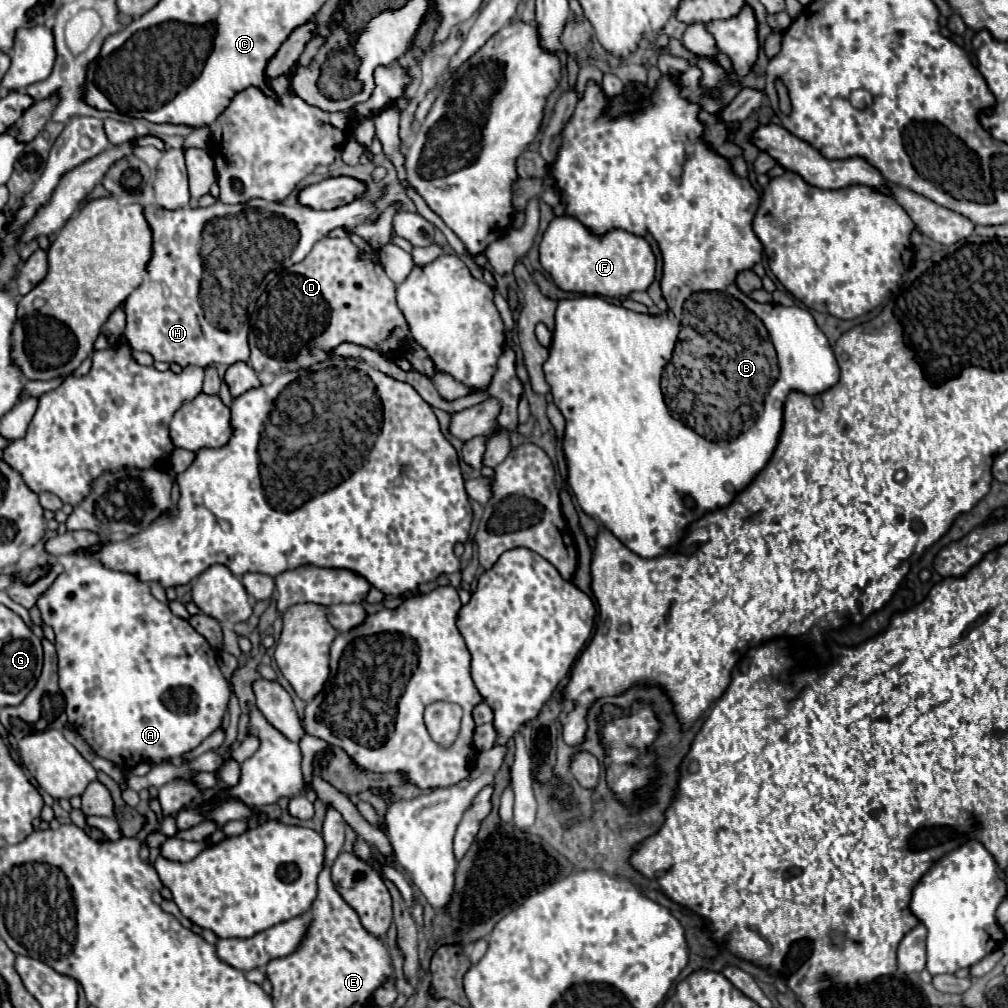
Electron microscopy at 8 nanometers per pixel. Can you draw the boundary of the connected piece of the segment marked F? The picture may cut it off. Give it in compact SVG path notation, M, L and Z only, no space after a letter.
M553 218L543 234L539 258L545 272L565 292L597 294L605 298L623 298L637 290L647 290L655 280L657 260L645 238L625 230L611 230L605 236L593 236L575 218Z

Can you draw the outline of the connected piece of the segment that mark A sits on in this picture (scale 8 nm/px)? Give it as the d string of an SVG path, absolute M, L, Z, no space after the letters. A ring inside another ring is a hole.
M83 562L75 564L71 570L63 572L45 596L37 600L37 608L41 610L41 618L47 626L55 630L57 638L57 658L59 658L59 688L67 702L67 718L69 724L79 732L79 736L95 750L97 756L111 760L119 768L131 768L131 762L143 762L143 760L171 760L175 756L183 756L191 750L195 750L207 736L211 736L223 720L223 714L227 712L229 702L229 686L227 680L221 676L221 670L217 666L217 652L209 646L209 642L187 622L171 614L169 606L155 600L149 592L147 584L141 584L141 580L133 580L133 576L125 572L113 572L97 562Z

